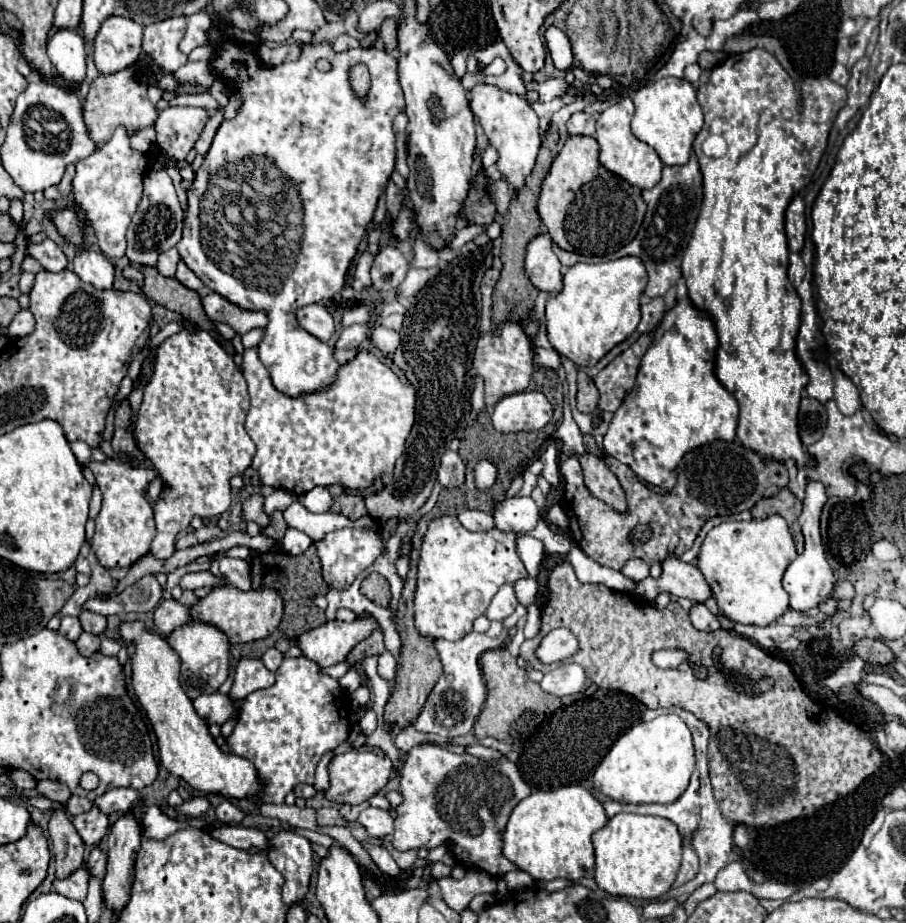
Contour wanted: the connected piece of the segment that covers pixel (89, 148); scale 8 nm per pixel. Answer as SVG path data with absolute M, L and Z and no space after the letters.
M30 83L28 89L18 95L2 145L2 167L24 193L58 185L66 165L94 153L94 141L88 137L82 111L82 101L74 93L66 93L52 83Z

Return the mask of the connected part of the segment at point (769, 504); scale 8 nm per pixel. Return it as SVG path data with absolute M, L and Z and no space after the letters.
M786 487L786 489L780 489L778 495L768 497L766 501L758 501L758 505L754 505L754 509L752 509L752 517L764 519L764 517L774 515L774 513L782 515L786 519L790 531L792 531L798 553L802 553L804 551L804 537L802 537L802 531L798 525L800 511L802 511L802 501Z

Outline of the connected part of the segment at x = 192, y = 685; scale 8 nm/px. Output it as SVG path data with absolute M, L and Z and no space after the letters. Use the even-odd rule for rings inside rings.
M192 623L192 625L182 625L178 629L174 629L168 637L166 637L168 645L180 655L182 659L182 667L180 667L180 685L184 689L184 693L194 701L200 695L208 695L208 693L216 693L218 687L226 681L228 677L228 669L230 669L230 643L226 639L224 633L220 633L216 627L212 625L204 625L204 623ZM212 661L218 663L218 671L214 675L206 675L204 667L210 665Z

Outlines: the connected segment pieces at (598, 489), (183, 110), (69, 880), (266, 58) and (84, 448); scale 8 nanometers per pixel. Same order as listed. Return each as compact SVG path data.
M590 453L580 455L578 461L584 471L584 483L592 491L592 495L598 497L600 501L604 501L606 505L614 507L616 511L624 513L628 509L624 489L618 483L616 475L604 465L604 461L596 455L590 455Z
M168 107L160 111L154 123L156 143L170 159L182 163L200 137L206 121L208 115L200 107Z
M84 867L74 871L66 879L54 879L54 891L62 893L70 899L76 899L76 901L86 899L86 889L88 889L88 873L86 873Z
M298 43L278 45L274 49L268 47L268 45L262 45L260 47L260 57L268 65L280 65L284 61L296 61L300 57L300 51L302 51L302 45L298 45Z
M74 441L70 447L72 447L72 453L76 455L76 459L82 465L88 465L90 463L90 445L86 445L84 441Z

